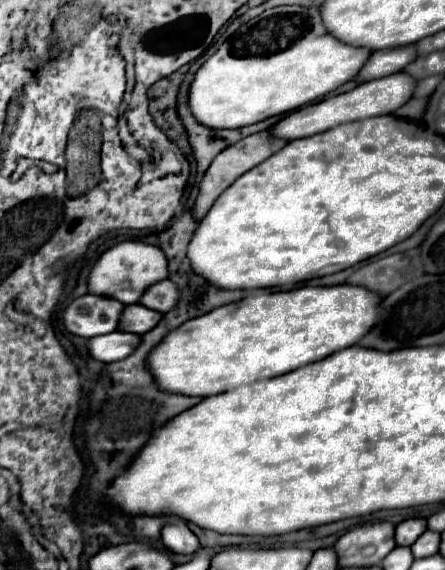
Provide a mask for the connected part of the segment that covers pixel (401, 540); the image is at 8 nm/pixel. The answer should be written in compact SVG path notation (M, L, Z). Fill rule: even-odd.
M408 518L396 526L396 544L398 546L412 546L418 536L426 530L426 518Z

